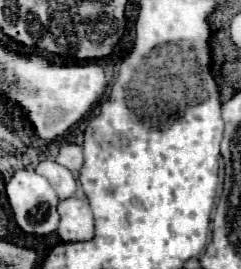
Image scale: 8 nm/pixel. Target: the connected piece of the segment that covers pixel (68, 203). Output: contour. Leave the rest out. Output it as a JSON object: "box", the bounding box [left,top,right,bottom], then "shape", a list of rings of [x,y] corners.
{"box":[59,198,95,242],"shape":[[[69,198],[59,202],[61,226],[59,236],[63,242],[87,242],[95,236],[95,220],[87,200]]]}

